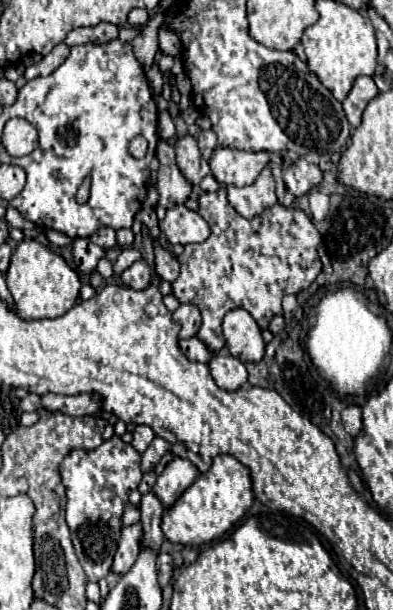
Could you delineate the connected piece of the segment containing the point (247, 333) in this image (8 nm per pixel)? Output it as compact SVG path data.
M236 308L224 316L222 332L226 338L226 348L232 356L240 358L242 362L260 362L264 356L264 340L260 326L254 322L254 318L242 310Z

